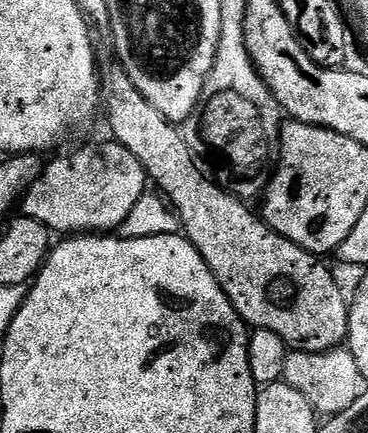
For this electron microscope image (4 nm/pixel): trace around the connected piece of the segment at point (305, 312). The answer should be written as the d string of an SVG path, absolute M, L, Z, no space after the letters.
M103 64L100 69L100 101L104 106L104 117L110 120L110 129L114 132L113 140L132 151L136 159L144 167L147 178L158 184L157 192L172 206L177 214L180 229L184 236L200 251L204 263L212 271L216 283L224 291L224 295L232 303L234 310L242 316L247 326L264 331L276 331L280 339L286 341L291 350L300 353L327 353L330 349L339 348L347 340L350 332L350 310L348 297L342 294L338 281L326 270L325 260L302 249L286 237L282 237L274 229L269 229L257 212L250 210L247 202L226 193L219 185L214 185L202 177L192 159L192 151L188 151L186 138L171 122L156 111L136 91L132 79L123 71L121 65Z

